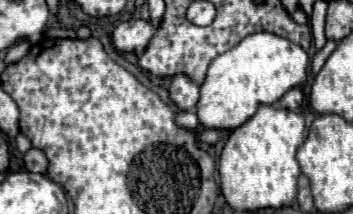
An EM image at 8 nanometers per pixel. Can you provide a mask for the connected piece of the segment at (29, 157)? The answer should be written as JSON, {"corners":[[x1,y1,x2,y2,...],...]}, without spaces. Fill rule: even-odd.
{"corners":[[30,148,24,154,24,166,26,166,28,172,42,172,44,174,46,168,48,168,48,158,38,148]]}

